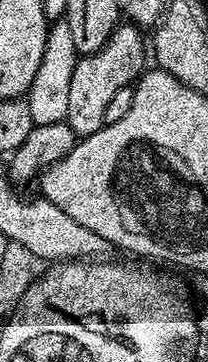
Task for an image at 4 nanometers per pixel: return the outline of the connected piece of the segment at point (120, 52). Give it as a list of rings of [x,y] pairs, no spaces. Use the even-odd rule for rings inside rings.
[[[121,24],[109,42],[92,55],[80,57],[69,84],[67,124],[76,137],[91,136],[104,125],[105,109],[117,92],[134,83],[144,71],[145,46],[142,31],[132,24]]]

